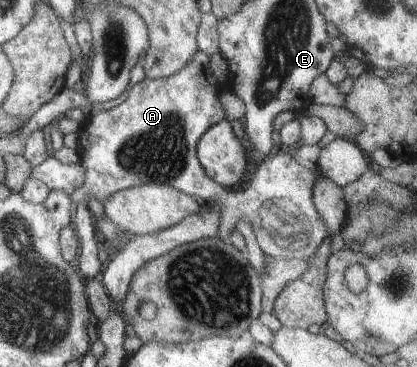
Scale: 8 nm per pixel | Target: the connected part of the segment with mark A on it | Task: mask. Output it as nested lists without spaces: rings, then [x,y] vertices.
[[[201,50],[178,72],[160,80],[146,78],[132,87],[126,100],[110,111],[96,112],[85,119],[83,129],[78,133],[77,153],[80,164],[85,169],[82,187],[70,194],[74,204],[88,203],[91,197],[104,201],[109,195],[132,186],[157,183],[166,184],[174,189],[194,196],[202,204],[220,208],[218,238],[224,241],[235,229],[239,221],[248,222],[256,234],[258,245],[270,258],[304,260],[308,263],[317,252],[318,246],[330,237],[324,218],[318,213],[313,202],[313,187],[319,175],[298,165],[295,157],[288,154],[288,149],[277,148],[269,160],[264,160],[256,170],[246,189],[231,191],[224,189],[204,171],[197,156],[197,143],[200,137],[214,124],[225,119],[225,113],[219,100],[221,86],[208,81],[208,62],[210,57]]]

